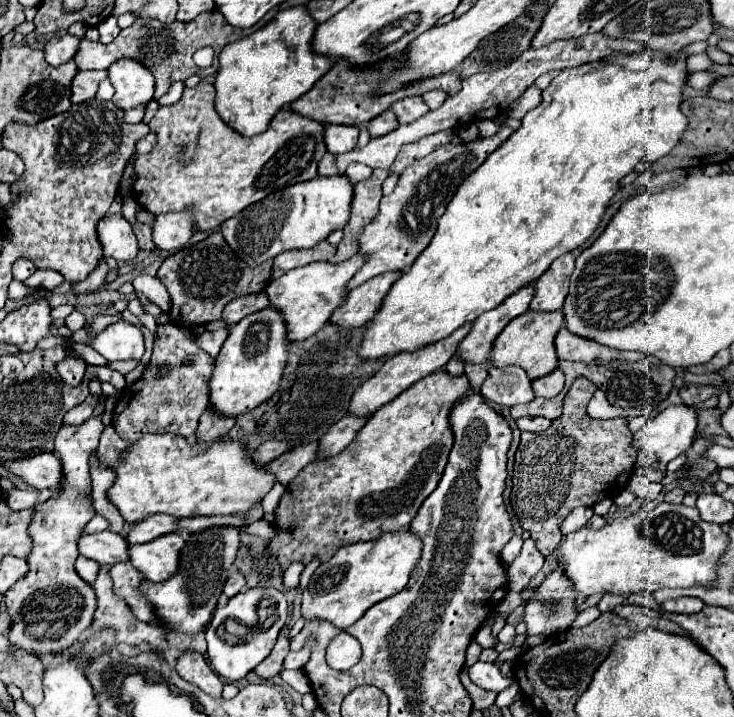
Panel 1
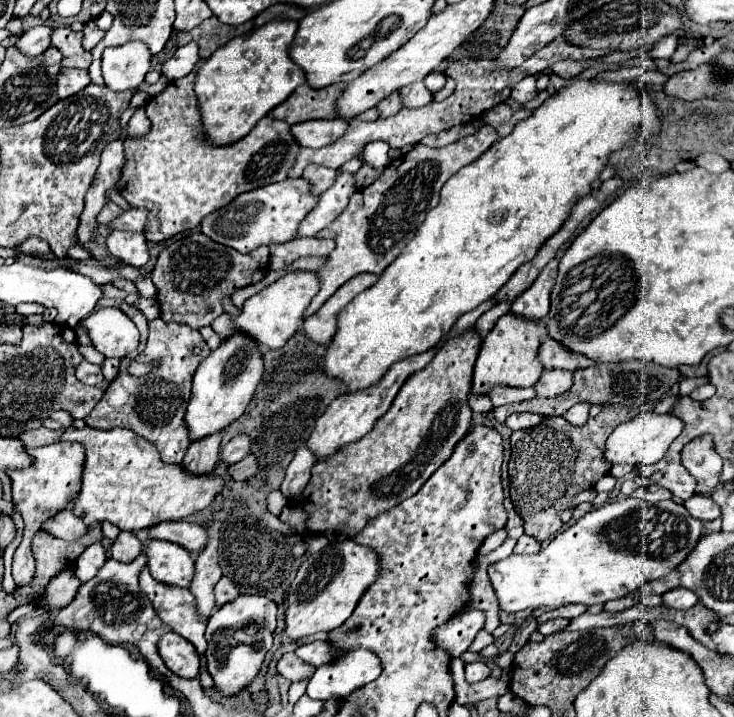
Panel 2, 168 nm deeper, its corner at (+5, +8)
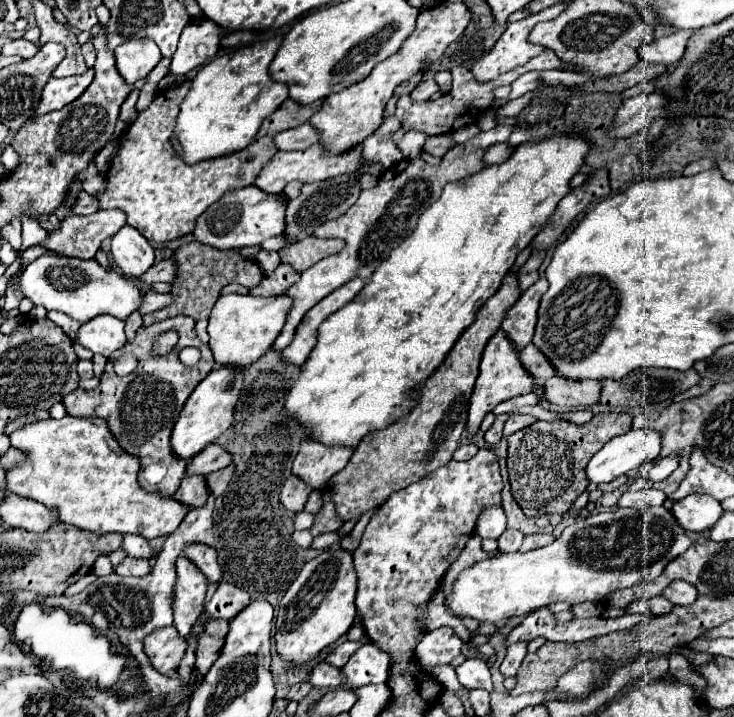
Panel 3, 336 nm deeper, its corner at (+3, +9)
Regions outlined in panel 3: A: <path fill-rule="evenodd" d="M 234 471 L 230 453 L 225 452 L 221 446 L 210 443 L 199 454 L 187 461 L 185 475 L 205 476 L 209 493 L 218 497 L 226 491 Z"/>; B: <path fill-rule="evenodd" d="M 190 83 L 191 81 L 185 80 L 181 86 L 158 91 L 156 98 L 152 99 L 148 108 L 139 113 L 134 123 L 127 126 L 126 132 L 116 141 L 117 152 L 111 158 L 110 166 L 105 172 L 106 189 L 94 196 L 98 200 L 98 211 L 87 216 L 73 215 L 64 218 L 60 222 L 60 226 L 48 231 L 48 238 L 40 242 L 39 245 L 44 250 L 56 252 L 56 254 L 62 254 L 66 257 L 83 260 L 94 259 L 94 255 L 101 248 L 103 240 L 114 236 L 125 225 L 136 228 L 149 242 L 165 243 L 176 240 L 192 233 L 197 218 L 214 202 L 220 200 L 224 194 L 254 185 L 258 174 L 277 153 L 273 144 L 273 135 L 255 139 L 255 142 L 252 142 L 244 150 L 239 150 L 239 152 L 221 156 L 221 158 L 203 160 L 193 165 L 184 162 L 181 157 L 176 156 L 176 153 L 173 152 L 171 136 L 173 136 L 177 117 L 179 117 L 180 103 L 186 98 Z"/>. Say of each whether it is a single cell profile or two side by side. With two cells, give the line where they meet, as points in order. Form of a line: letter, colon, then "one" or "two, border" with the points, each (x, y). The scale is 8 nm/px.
A: two, border (231, 463), (217, 469), (204, 475)
B: two, border (98, 209), (119, 209), (125, 215), (126, 224)

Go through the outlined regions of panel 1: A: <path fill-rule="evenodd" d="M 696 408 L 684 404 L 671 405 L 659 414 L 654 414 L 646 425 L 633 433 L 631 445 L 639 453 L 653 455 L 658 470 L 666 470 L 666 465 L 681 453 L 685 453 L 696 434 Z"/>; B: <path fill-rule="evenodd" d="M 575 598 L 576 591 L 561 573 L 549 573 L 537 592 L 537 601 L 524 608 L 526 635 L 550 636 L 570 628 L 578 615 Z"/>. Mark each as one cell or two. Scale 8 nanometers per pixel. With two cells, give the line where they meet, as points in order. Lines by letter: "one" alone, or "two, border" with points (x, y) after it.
A: one
B: one

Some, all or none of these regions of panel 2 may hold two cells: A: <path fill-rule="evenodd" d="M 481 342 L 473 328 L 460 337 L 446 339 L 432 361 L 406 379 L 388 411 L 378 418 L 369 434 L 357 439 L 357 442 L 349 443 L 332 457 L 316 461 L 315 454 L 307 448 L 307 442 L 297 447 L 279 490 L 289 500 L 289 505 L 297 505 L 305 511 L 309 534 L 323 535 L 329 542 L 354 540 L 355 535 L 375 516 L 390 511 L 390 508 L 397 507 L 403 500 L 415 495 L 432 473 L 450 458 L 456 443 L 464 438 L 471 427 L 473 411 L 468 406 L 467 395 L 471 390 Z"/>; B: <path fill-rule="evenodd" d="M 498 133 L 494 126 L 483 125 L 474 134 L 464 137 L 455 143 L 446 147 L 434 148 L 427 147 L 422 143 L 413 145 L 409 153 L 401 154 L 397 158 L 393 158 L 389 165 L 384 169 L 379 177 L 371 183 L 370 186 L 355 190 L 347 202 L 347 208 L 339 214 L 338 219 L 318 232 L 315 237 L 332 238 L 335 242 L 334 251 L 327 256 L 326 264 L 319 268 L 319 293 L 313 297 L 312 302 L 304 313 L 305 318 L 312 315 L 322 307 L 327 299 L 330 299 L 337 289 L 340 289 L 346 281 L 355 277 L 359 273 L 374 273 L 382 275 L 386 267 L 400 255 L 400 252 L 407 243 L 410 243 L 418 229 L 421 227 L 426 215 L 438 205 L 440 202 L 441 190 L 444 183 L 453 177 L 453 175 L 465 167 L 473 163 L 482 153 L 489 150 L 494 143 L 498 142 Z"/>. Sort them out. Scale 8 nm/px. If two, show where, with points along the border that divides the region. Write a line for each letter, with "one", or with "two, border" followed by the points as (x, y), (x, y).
A: two, border (316, 461), (310, 469), (309, 479), (301, 492), (289, 500)
B: one

